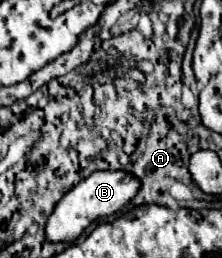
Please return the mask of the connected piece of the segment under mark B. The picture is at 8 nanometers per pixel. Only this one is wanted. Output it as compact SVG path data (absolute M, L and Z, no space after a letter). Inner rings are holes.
M94 171L90 177L82 179L72 191L68 191L60 203L56 205L54 213L46 223L46 239L48 241L74 241L90 223L100 217L112 215L120 211L130 199L136 197L140 189L140 179L126 171Z

